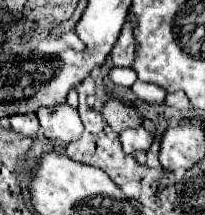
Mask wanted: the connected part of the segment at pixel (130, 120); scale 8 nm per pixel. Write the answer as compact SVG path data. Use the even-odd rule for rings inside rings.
M107 100L101 108L101 116L117 134L121 134L125 128L135 128L139 124L137 112L119 100Z

